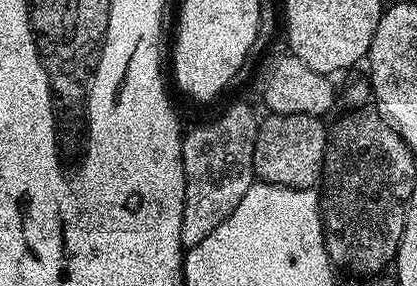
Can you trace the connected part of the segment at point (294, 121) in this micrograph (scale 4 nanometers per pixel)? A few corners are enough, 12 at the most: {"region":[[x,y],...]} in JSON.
{"region":[[268,114],[253,145],[256,180],[315,189],[329,127]]}

